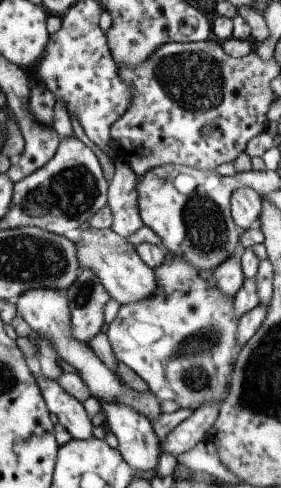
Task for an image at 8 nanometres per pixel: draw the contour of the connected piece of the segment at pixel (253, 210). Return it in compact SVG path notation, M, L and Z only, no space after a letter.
M243 187L233 192L232 217L243 230L257 225L263 210L263 200L263 194L254 187Z

